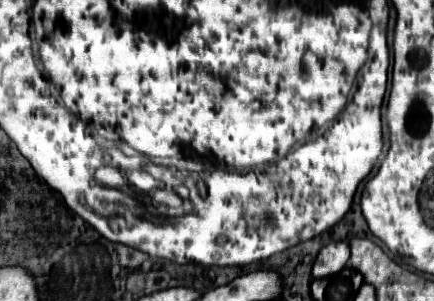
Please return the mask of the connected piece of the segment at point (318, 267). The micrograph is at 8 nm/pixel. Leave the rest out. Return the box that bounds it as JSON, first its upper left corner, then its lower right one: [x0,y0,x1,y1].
[312,241,350,279]

